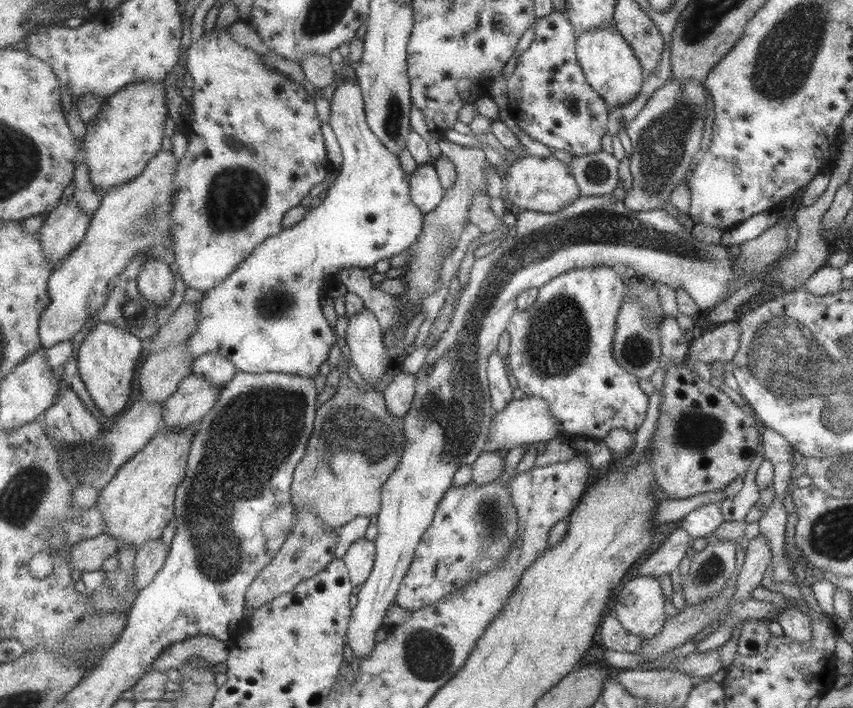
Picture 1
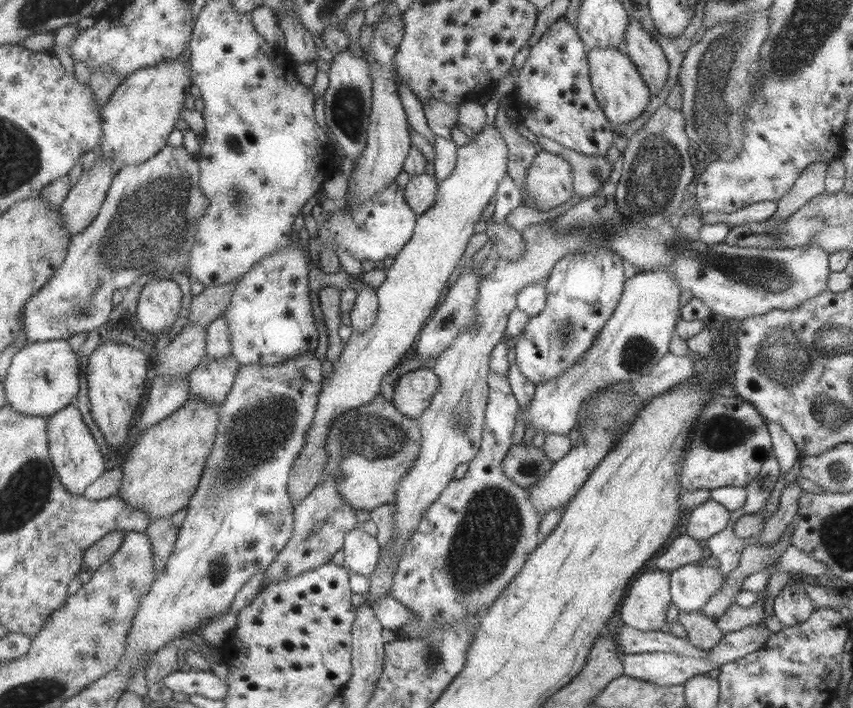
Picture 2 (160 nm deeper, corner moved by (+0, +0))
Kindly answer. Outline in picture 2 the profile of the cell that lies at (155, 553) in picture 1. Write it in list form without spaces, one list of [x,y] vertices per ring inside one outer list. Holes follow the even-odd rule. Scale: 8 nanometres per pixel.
[[[172,517],[155,519],[146,530],[151,536],[155,551],[155,568],[157,576],[164,574],[168,558],[173,554],[180,537],[180,526],[175,524]]]

